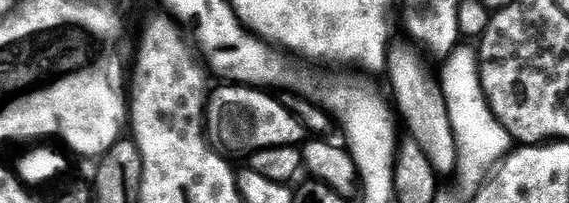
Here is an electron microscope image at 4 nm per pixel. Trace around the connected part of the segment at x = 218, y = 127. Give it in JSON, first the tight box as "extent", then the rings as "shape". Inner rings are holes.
{"extent":[204,85,308,157],"shape":[[[249,85],[222,86],[226,87],[215,86],[213,88],[210,101],[206,106],[204,126],[209,138],[213,140],[223,152],[229,153],[231,156],[242,155],[242,157],[248,157],[252,152],[259,151],[260,149],[298,147],[307,142],[308,132],[306,127],[292,113],[288,113],[288,109],[284,109],[284,105],[280,105],[280,101],[277,97],[273,94],[270,96],[268,93],[269,90],[259,89]]]}

